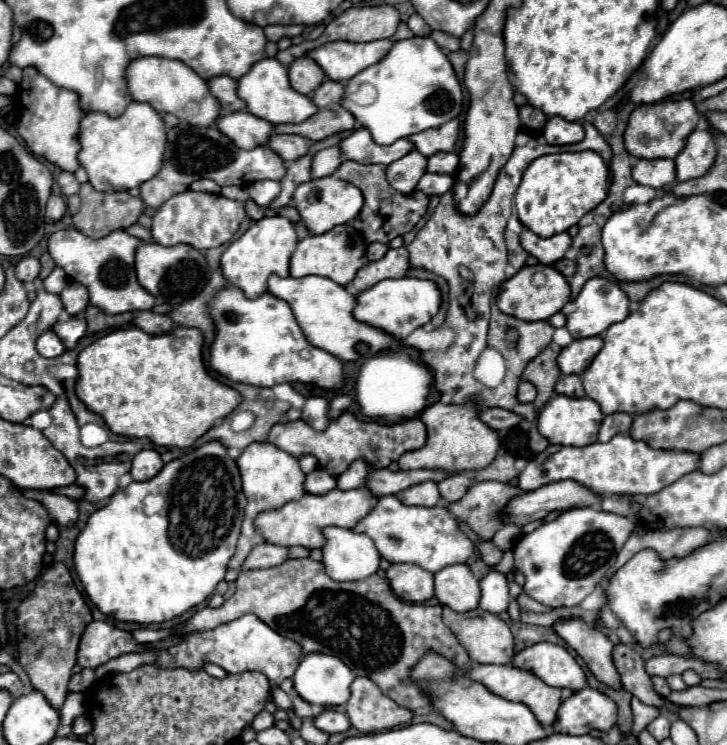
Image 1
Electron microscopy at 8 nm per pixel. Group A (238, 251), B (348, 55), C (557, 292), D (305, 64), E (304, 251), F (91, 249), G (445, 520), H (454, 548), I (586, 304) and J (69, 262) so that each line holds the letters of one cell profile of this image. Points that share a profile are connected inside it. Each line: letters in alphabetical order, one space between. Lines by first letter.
A
B
C
D
E
F J
G H
I

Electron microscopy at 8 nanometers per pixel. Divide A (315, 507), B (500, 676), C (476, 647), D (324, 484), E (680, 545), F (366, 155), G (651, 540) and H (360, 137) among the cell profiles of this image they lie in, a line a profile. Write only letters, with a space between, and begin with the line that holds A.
A
B
C
D
E G
F H

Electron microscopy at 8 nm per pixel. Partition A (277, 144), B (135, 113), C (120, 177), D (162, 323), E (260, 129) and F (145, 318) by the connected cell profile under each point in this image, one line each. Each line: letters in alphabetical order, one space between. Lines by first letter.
A
B C
D F
E

